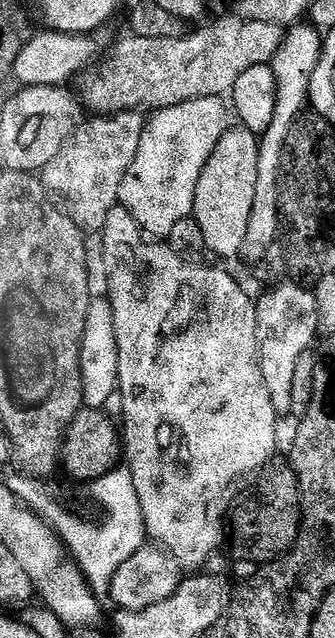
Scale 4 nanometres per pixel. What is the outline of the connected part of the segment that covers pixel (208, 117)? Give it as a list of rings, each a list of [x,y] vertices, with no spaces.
[[[206,97],[205,99],[195,99],[194,101],[186,101],[182,105],[174,105],[173,107],[161,107],[155,112],[153,119],[149,118],[144,125],[142,133],[142,141],[138,145],[138,153],[134,157],[134,161],[130,165],[130,169],[126,173],[126,177],[120,186],[119,202],[132,214],[136,224],[141,229],[141,232],[148,237],[167,237],[170,229],[174,229],[174,225],[178,225],[178,221],[189,218],[194,209],[194,197],[196,196],[196,186],[198,185],[198,177],[202,173],[202,169],[206,165],[206,161],[210,157],[210,153],[214,153],[214,149],[218,145],[218,141],[223,137],[225,131],[229,130],[230,122],[228,123],[228,115],[230,119],[230,111],[226,106],[225,100],[220,97]]]

